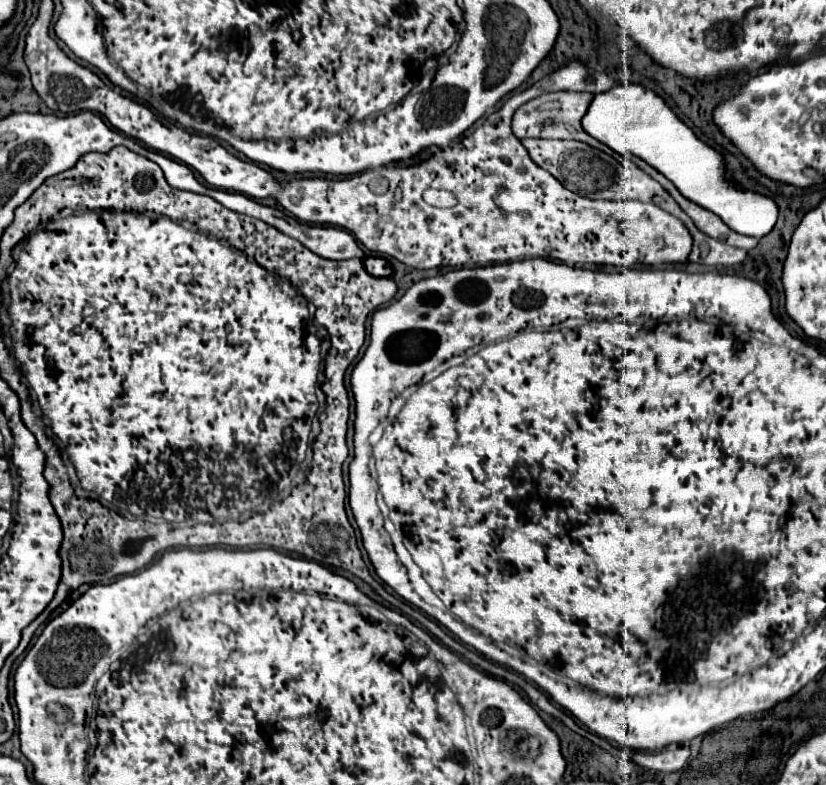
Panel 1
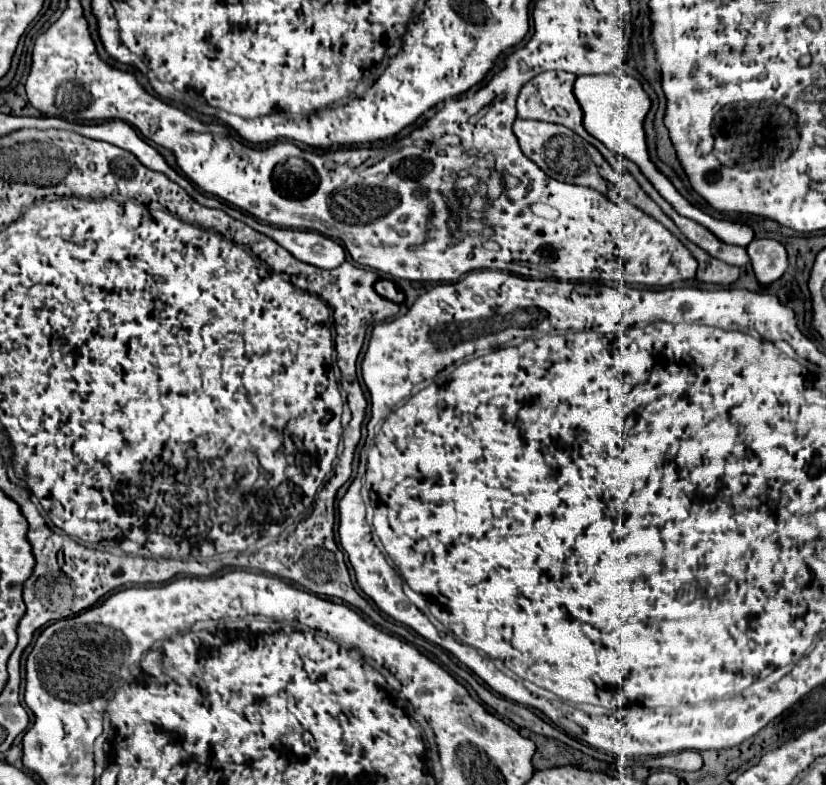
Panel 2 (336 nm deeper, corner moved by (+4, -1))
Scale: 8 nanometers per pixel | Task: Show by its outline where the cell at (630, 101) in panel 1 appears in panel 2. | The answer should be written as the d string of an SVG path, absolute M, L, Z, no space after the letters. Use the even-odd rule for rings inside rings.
M583 75L583 77L577 77L573 93L583 109L583 125L587 129L587 133L591 133L595 139L599 139L611 151L637 163L641 173L649 179L649 183L653 183L653 187L657 187L657 191L661 191L661 195L665 195L665 201L669 205L673 205L673 209L679 215L685 215L687 219L693 219L697 223L701 223L703 227L709 227L709 231L713 231L723 243L747 247L753 241L753 229L749 225L735 223L735 221L719 221L719 219L713 219L711 215L703 213L701 209L693 207L687 199L683 199L677 193L677 189L671 185L671 181L651 163L647 145L645 145L645 131L643 131L643 119L651 107L651 101L637 79L621 77L621 75L619 77L617 75Z

